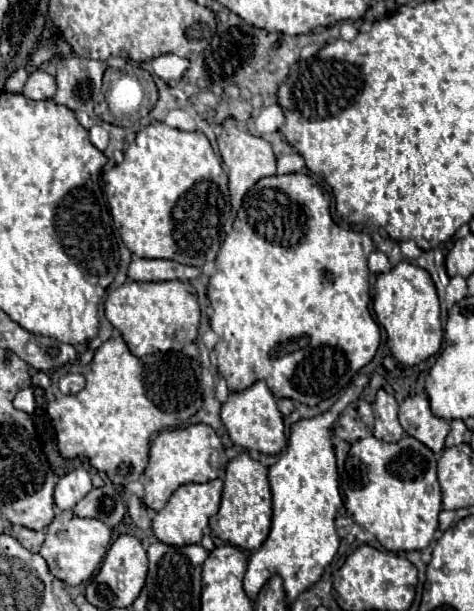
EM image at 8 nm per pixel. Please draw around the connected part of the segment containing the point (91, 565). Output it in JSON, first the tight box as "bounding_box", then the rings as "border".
{"bounding_box":[40,511,112,587],"border":[[[58,511],[52,523],[46,527],[46,541],[42,543],[40,555],[48,563],[54,577],[62,579],[68,587],[76,587],[90,579],[100,567],[112,541],[112,529],[100,519],[76,517],[72,511]]]}

